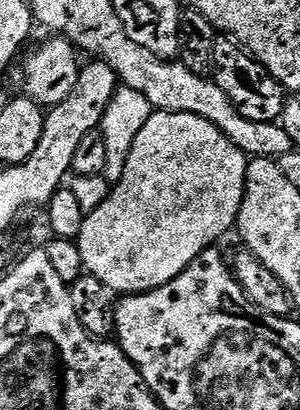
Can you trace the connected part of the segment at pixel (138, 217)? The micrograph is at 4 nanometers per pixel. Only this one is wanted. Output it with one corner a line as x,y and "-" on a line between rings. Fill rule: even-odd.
152,111
149,122
135,139
122,178
104,202
85,216
77,241
84,269
115,294
148,292
165,286
236,227
248,163
247,155
233,146
213,122
197,118
197,114

